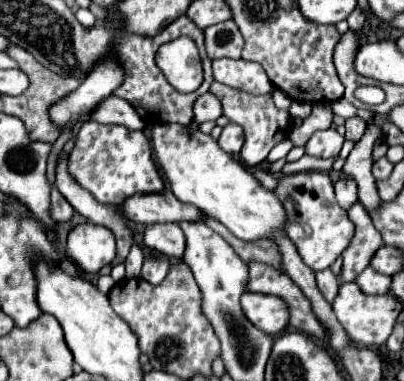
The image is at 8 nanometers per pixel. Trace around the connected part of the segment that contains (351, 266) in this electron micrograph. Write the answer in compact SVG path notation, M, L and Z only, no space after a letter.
M355 203L347 213L355 223L355 237L351 239L349 249L343 253L343 273L339 283L355 281L355 277L371 263L375 251L383 245L381 233L373 227L371 217L361 203Z

